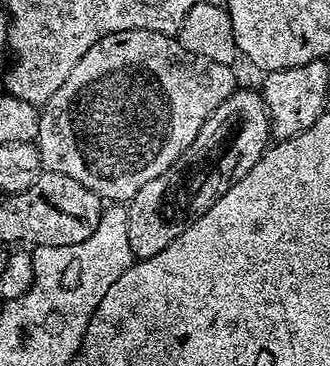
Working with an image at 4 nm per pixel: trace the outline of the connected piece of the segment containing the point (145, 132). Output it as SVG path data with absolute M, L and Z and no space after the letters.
M134 27L130 31L111 33L99 41L95 41L95 45L91 45L91 49L87 49L87 53L83 53L83 57L79 57L79 65L75 65L75 69L71 69L71 77L67 77L67 81L63 81L63 85L59 85L59 89L55 89L52 97L40 108L41 120L35 144L42 164L55 173L75 177L75 181L79 181L79 185L87 185L87 189L100 195L102 200L131 200L135 197L135 193L139 193L139 189L143 189L143 185L147 185L147 181L155 181L155 177L159 177L159 173L166 171L189 148L191 141L195 141L195 137L199 137L199 129L203 129L203 125L209 120L211 113L215 113L215 109L219 109L219 105L223 105L223 101L227 101L227 97L231 97L231 93L238 90L239 83L237 83L235 72L233 67L219 65L219 61L210 61L208 57L199 57L199 53L191 53L191 49L183 49L180 41L172 35Z

